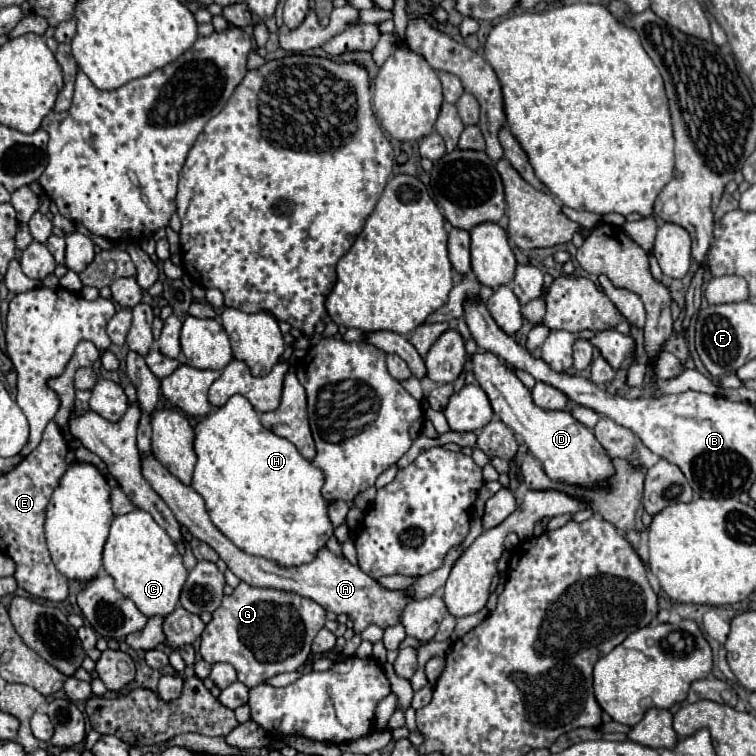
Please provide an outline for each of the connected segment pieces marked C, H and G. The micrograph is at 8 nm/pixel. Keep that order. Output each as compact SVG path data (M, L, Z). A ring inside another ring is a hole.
M134 510L114 518L108 540L104 544L102 564L106 574L114 578L116 590L130 598L138 610L148 616L170 614L178 604L182 586L188 576L188 570L184 568L182 556L174 542L166 530L160 528L144 510Z
M240 394L232 396L224 406L198 422L194 434L194 452L198 460L192 488L204 498L212 524L246 554L262 556L282 566L312 562L316 552L326 546L326 540L334 534L334 526L328 520L326 502L320 494L324 474L310 460L306 460L290 440L264 428L258 412Z
M240 582L234 592L222 600L220 608L212 614L212 620L200 634L200 654L208 664L232 664L238 680L248 688L254 688L280 672L298 670L308 660L310 644L324 622L326 610L312 600L300 598L298 594L254 588ZM270 638L280 644L274 644Z

